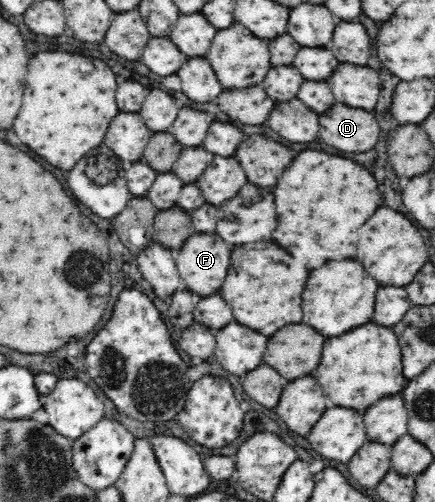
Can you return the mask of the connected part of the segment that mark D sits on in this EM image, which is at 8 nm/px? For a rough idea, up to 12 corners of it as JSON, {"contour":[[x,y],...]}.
{"contour":[[335,104],[319,116],[321,138],[367,152],[379,126],[371,112]]}

